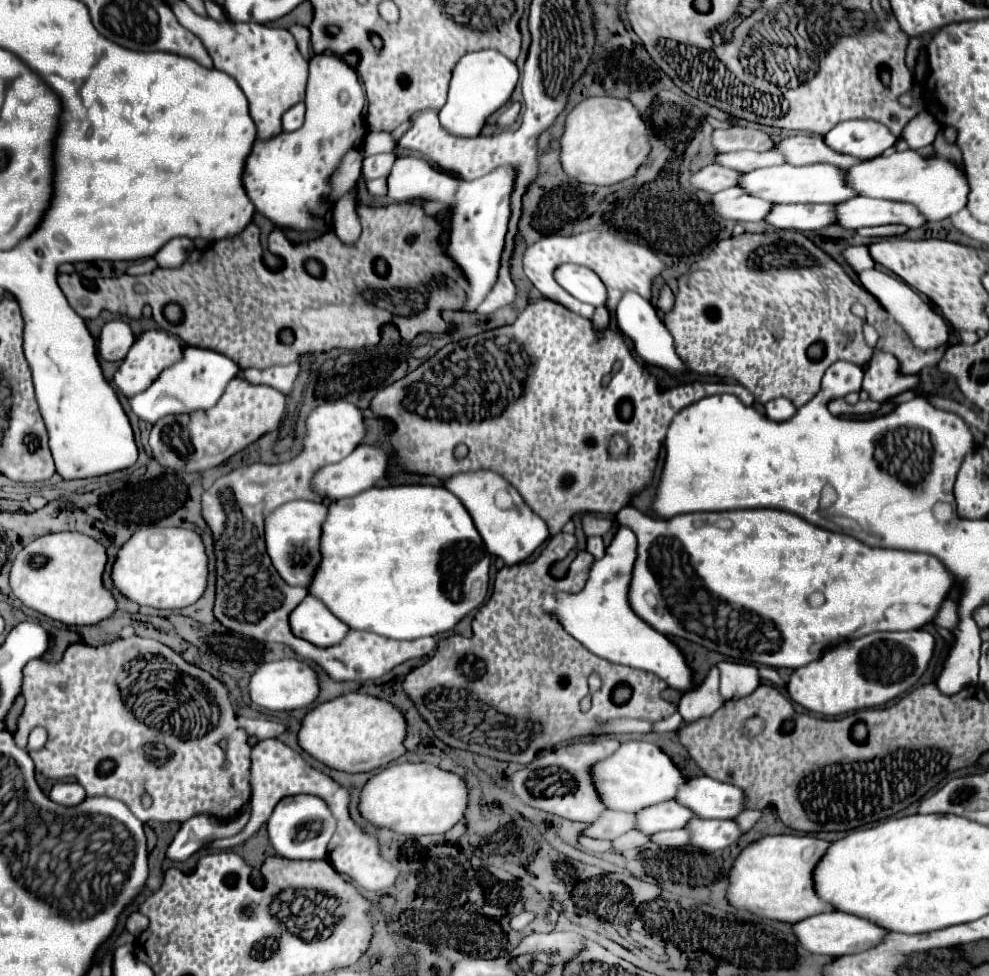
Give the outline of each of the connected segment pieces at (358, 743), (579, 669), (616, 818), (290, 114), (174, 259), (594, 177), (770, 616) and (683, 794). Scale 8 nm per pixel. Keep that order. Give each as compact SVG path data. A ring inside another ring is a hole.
M352 692L328 700L308 712L298 732L298 742L306 752L330 768L344 772L370 772L408 752L404 748L406 730L406 718L394 704L376 696Z
M560 532L548 540L542 554L534 562L502 568L494 580L492 598L474 616L472 622L474 634L470 638L450 636L442 640L438 644L436 654L424 666L414 668L406 676L404 690L416 702L418 712L424 716L424 720L432 726L434 734L444 744L474 754L484 754L496 760L530 764L540 750L550 750L558 742L576 740L576 738L580 740L592 734L598 736L596 728L600 724L606 724L608 720L640 718L640 720L658 722L678 710L674 702L662 698L662 690L668 688L668 684L662 678L658 678L652 672L610 664L608 660L594 656L590 650L580 646L578 640L574 640L568 632L564 632L564 628L560 628L562 624L556 618L552 618L548 612L542 610L542 602L540 602L542 594L544 590L552 590L554 584L562 588L562 592L580 592L584 588L588 580L588 568L592 568L596 558L586 550L578 550L576 558L570 564L566 564L564 558L572 550L576 550L576 536ZM596 672L602 680L602 686L600 690L590 694L588 676ZM624 682L632 688L632 696L628 702L616 704L612 700L612 692L616 686ZM586 696L590 696L592 700L590 710L580 708L580 702Z
M608 810L594 824L590 824L584 834L592 836L592 838L614 840L614 838L618 838L618 836L622 836L622 834L634 830L634 828L636 828L634 812L614 812L614 810Z
M304 102L292 106L292 108L284 114L284 132L298 130L302 124L304 124Z
M176 238L176 240L170 240L160 252L156 252L154 260L158 262L160 268L176 268L186 260L190 248L192 248L192 240Z
M586 98L582 100L566 118L566 130L562 134L562 168L570 178L576 178L584 184L596 184L596 186L610 186L624 182L636 174L636 170L644 164L644 160L650 154L650 138L646 122L642 120L638 108L630 100L620 98Z
M626 506L618 514L620 524L628 526L636 536L640 536L640 546L638 546L638 558L634 566L634 576L632 576L632 586L630 586L630 602L636 614L644 618L650 626L660 630L666 636L680 636L686 640L692 640L696 644L702 644L710 650L716 650L724 656L730 656L736 662L760 662L766 666L774 668L800 668L806 666L808 662L816 660L828 640L854 640L870 632L880 632L880 630L916 630L934 620L934 616L940 610L940 604L948 596L950 588L954 586L952 572L946 570L946 566L932 554L924 552L908 552L908 550L890 550L890 548L872 548L848 534L840 532L830 532L820 526L814 526L806 522L804 518L792 514L792 512L782 512L782 510L763 508L745 509L723 512L694 512L694 514L684 514L684 516L674 516L670 520L652 520L644 512L636 510L634 506ZM814 592L822 592L826 596L826 602L822 606L810 606L808 596Z
M710 776L688 780L680 788L676 800L684 802L684 806L690 810L696 810L698 818L734 820L740 812L746 810L742 788L714 780Z

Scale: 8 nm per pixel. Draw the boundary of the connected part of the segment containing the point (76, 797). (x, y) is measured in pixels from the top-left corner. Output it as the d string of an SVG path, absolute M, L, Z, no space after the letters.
M56 782L52 786L52 790L50 790L50 798L54 802L58 802L58 804L72 806L72 804L84 800L86 792L84 792L84 788L78 782Z

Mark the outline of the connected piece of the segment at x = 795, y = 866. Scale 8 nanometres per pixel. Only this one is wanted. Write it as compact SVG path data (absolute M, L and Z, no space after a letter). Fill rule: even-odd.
M794 834L766 836L750 844L734 860L734 866L728 874L728 900L740 910L752 910L752 914L760 914L760 918L772 918L792 924L814 914L834 912L834 906L816 894L812 878L814 868L826 854L828 846L828 840Z

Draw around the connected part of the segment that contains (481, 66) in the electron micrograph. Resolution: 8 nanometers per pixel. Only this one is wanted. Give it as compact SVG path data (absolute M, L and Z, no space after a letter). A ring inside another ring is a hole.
M478 50L462 56L452 74L448 102L438 112L440 124L454 136L476 138L482 132L486 120L510 100L516 82L518 82L516 64L496 50Z

